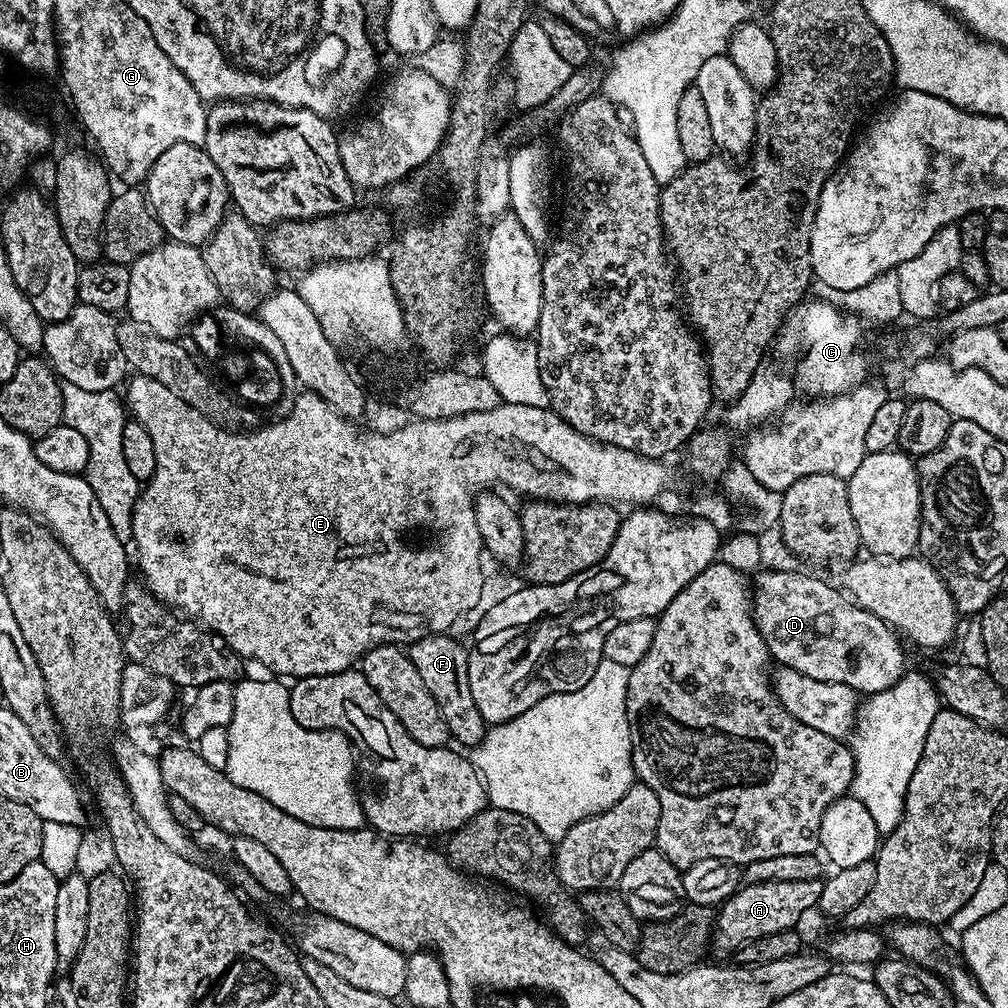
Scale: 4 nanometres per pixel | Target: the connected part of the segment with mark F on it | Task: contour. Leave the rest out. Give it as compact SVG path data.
M448 634L423 636L411 644L407 653L422 677L426 690L434 694L434 702L438 702L438 710L446 722L451 739L460 744L475 746L484 740L486 725L482 714L478 714L478 706L474 706L474 694L470 694L468 648L450 637Z

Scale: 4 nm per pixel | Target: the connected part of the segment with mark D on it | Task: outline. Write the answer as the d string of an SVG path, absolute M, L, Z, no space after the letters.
M762 571L755 573L756 580L754 576L752 616L756 619L756 629L766 642L769 657L777 660L777 665L810 674L810 678L818 678L822 682L845 684L858 694L885 692L905 675L904 652L900 649L897 633L872 612L849 599L839 587L831 588L826 581L807 576L804 572Z

